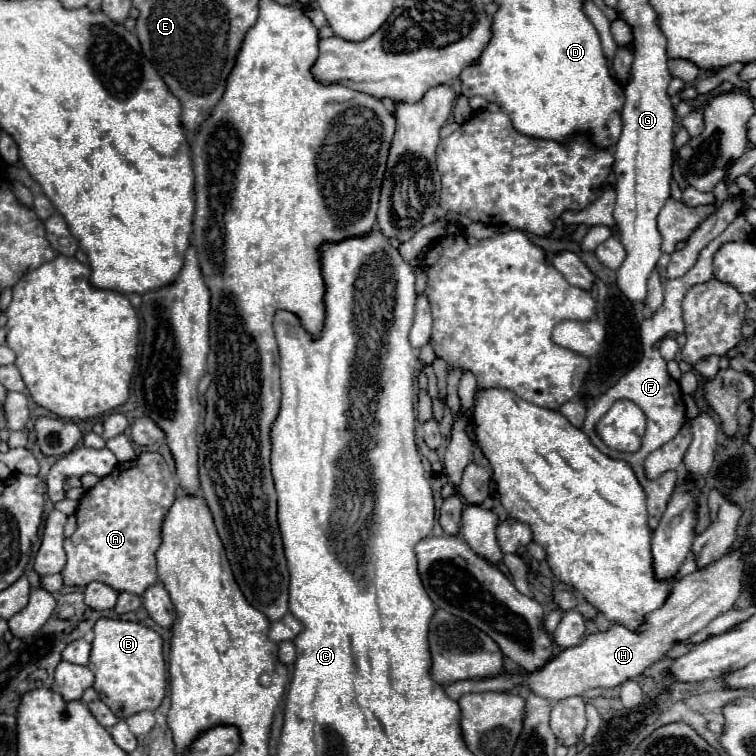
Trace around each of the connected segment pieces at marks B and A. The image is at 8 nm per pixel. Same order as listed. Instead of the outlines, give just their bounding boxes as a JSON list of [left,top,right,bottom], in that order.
[[88,619,166,719],[62,453,178,595]]

